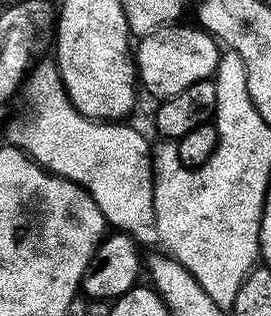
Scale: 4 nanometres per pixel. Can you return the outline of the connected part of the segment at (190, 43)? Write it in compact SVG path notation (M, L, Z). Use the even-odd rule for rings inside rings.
M172 24L162 26L152 34L142 35L133 50L137 82L155 97L155 100L166 100L185 92L189 84L211 78L215 73L221 53L220 43L198 25L183 26Z

